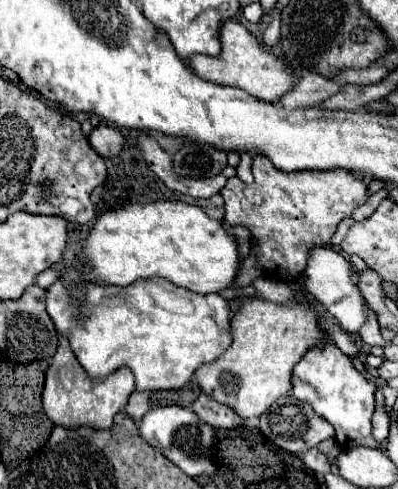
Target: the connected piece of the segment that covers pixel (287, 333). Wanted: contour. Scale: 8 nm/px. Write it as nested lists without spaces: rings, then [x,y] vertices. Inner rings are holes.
[[[249,297],[231,319],[233,343],[213,363],[201,365],[195,383],[219,403],[235,409],[243,419],[263,415],[279,397],[291,391],[291,373],[297,361],[311,349],[331,343],[319,323],[317,311],[307,297],[295,303],[271,303],[261,297]]]

